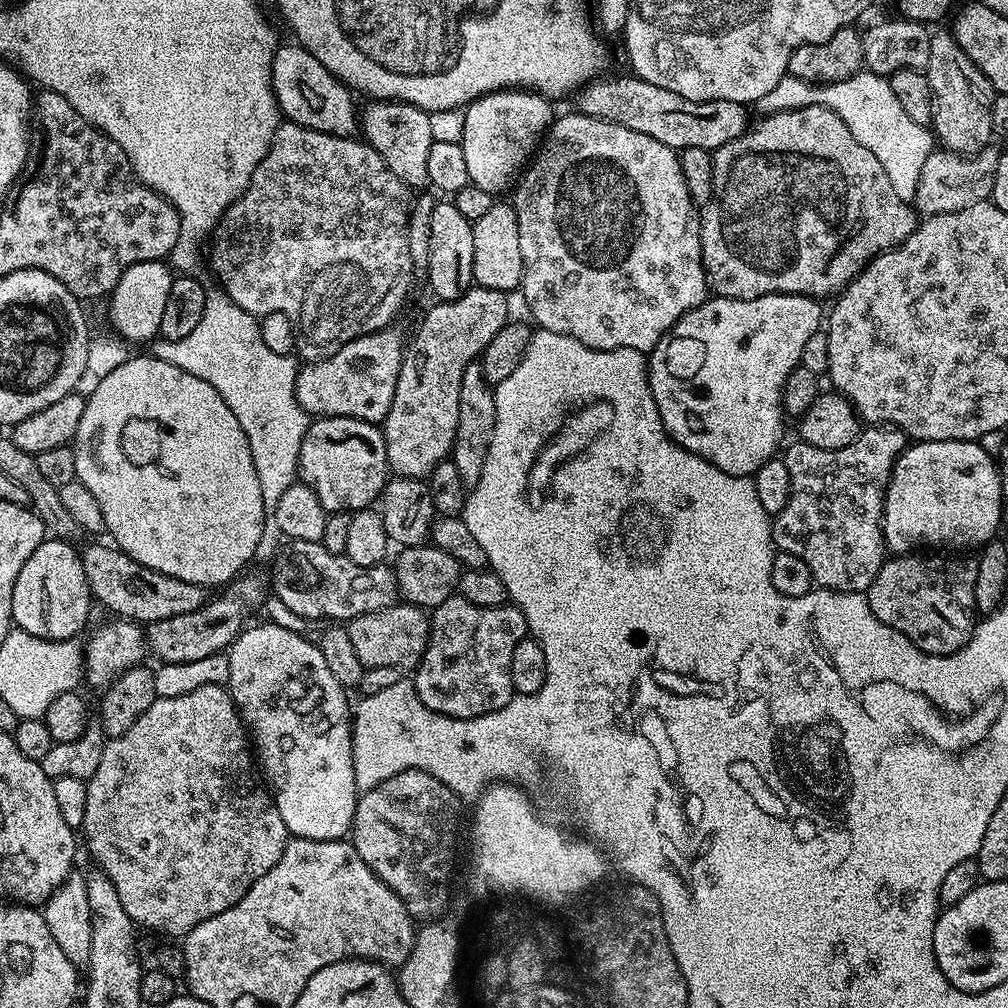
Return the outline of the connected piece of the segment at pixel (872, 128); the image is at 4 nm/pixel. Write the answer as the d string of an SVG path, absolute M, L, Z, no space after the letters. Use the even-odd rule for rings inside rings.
M861 70L842 82L810 84L787 75L778 82L778 86L774 86L774 90L762 94L754 108L760 111L761 117L766 117L773 112L798 110L815 104L834 110L834 114L846 122L850 134L854 134L854 138L858 138L858 142L862 142L862 146L866 146L866 150L870 150L870 154L882 162L882 170L886 170L898 198L915 201L918 174L922 174L922 166L934 150L934 136L925 125L910 122L910 118L900 111L898 102L892 99L892 91L885 77Z

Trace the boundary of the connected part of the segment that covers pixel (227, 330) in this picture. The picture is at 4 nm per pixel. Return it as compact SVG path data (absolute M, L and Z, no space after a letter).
M223 290L215 291L207 293L202 319L191 334L186 334L186 338L181 340L157 339L150 352L156 359L170 362L178 366L178 370L186 370L186 374L202 378L202 382L210 382L210 386L222 394L234 418L238 418L238 426L242 426L246 442L250 442L250 454L254 458L254 470L258 474L264 503L262 538L258 538L255 559L272 562L277 559L276 551L282 543L274 510L282 493L297 483L298 454L302 450L302 438L308 429L310 416L296 397L297 361L292 356L274 354L274 350L262 342L259 319L242 310L242 306L238 306Z

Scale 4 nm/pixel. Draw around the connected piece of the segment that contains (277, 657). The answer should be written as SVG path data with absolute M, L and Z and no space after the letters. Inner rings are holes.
M280 624L245 627L226 655L230 662L227 690L236 704L254 745L255 755L264 763L264 772L276 787L274 799L289 833L302 840L342 840L349 835L356 813L358 789L352 761L352 718L349 693L330 674L319 643L299 636Z

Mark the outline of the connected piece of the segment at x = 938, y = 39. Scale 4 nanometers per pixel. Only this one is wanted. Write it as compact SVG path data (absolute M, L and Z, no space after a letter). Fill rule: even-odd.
M951 31L932 32L930 58L926 75L932 91L931 131L945 149L961 154L975 154L993 143L992 102L994 89L986 74L958 46Z

